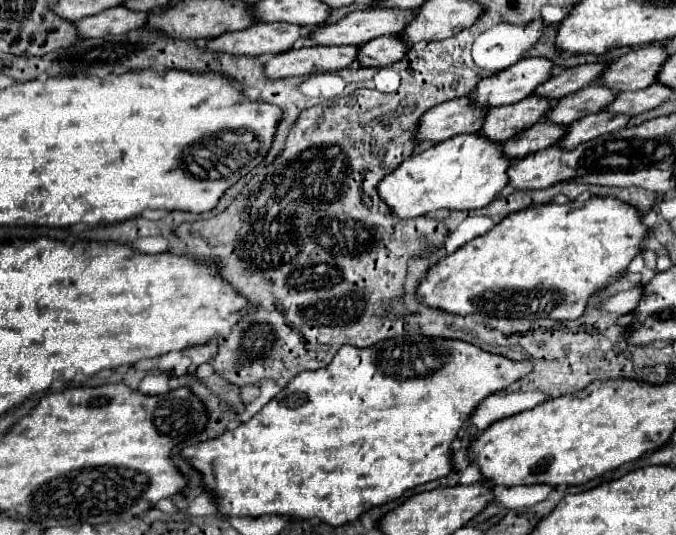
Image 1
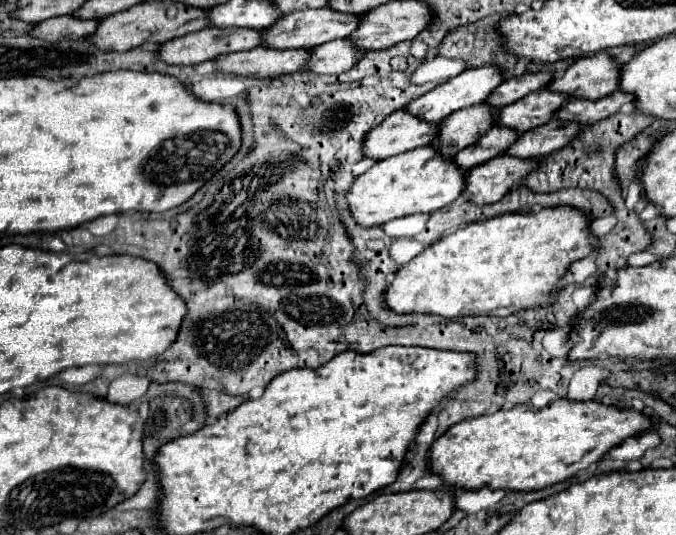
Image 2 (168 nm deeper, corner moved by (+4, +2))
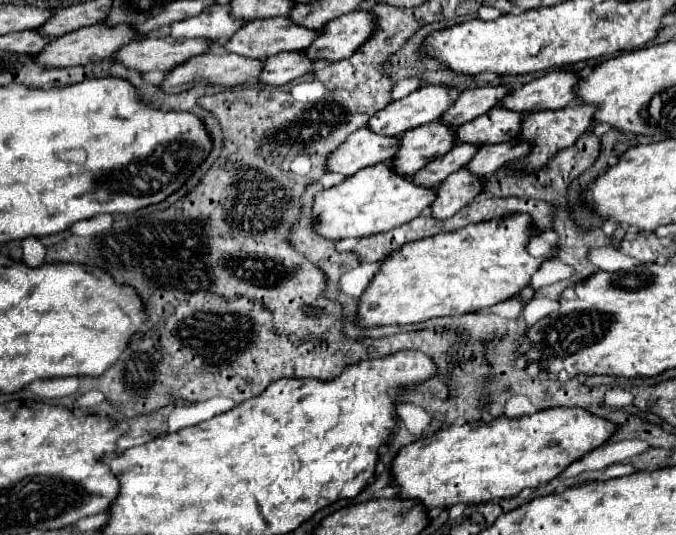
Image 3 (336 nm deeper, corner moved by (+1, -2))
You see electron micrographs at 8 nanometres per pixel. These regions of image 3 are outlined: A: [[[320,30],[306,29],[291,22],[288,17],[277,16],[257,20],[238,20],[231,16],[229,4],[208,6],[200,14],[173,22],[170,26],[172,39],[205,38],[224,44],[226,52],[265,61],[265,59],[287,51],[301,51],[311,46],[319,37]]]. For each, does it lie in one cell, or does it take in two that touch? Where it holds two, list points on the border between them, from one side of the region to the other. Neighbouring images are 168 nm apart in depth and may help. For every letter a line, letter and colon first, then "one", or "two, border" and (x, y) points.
A: two, border (246, 21), (235, 32), (223, 43)

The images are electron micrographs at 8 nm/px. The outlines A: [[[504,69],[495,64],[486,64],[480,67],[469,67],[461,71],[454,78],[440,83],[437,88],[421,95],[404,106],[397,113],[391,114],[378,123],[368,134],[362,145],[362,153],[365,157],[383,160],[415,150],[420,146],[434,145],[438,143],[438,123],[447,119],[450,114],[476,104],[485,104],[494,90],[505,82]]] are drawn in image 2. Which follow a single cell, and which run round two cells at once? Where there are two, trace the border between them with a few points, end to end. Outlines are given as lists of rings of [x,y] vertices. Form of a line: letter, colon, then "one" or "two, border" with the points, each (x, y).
A: two, border (403, 108), (423, 120), (437, 123)

